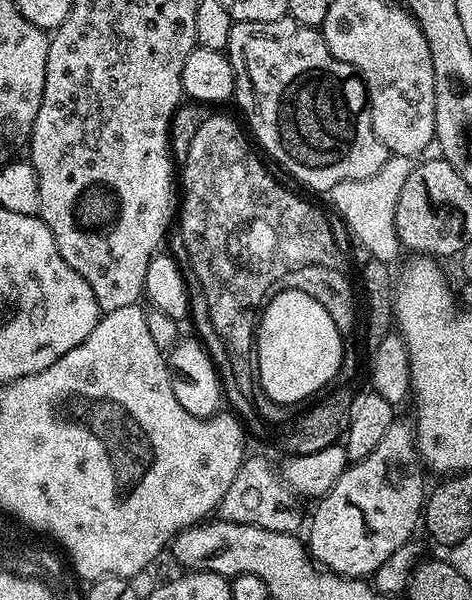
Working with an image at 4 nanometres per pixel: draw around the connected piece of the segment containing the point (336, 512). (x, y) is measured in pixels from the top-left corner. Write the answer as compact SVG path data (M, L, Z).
M402 420L390 424L373 454L348 463L341 478L316 503L315 513L310 513L305 543L311 559L326 571L348 578L370 577L397 546L414 537L425 507L424 473L417 467L414 427Z

